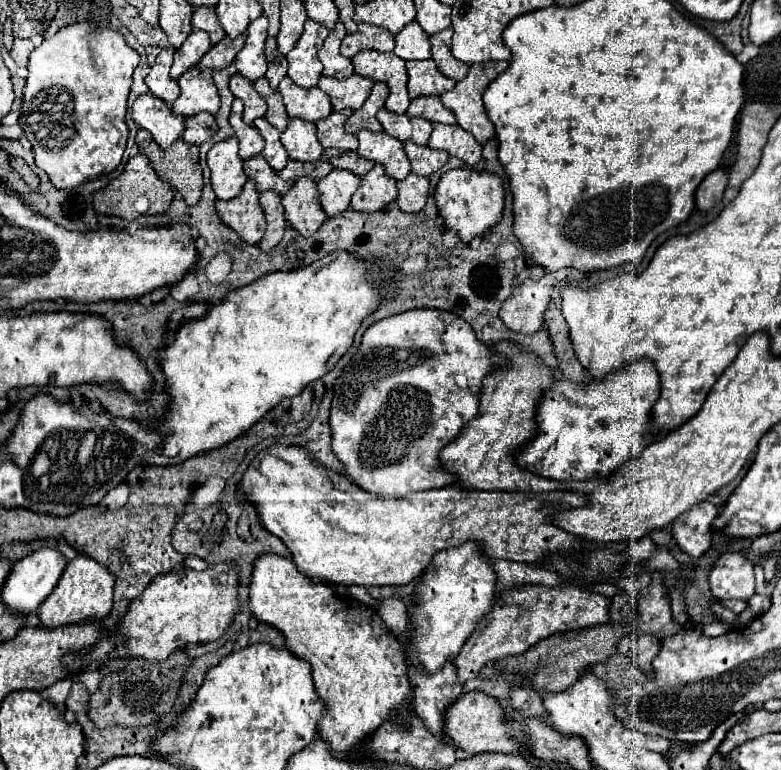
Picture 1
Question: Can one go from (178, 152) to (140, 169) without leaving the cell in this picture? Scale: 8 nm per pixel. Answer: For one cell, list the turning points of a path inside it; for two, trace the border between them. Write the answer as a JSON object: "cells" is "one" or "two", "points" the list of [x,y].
{"cells":"two","points":[[140,153],[148,158],[158,178],[161,178],[175,189],[177,195]]}

